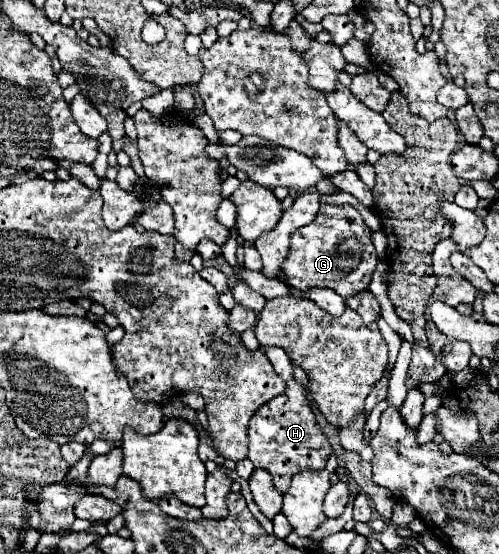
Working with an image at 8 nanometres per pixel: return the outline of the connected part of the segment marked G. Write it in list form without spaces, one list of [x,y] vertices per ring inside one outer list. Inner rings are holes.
[[[320,205],[314,221],[292,233],[290,251],[284,259],[282,271],[288,277],[288,285],[300,291],[328,287],[348,299],[368,287],[376,263],[370,229],[362,221],[360,213],[352,205]]]

